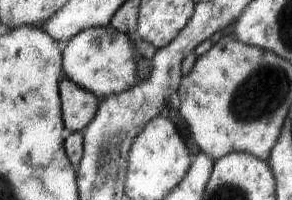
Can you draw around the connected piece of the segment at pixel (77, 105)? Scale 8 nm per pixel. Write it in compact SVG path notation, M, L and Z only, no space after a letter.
M63 75L60 81L60 102L64 126L73 132L83 133L93 121L101 99Z

